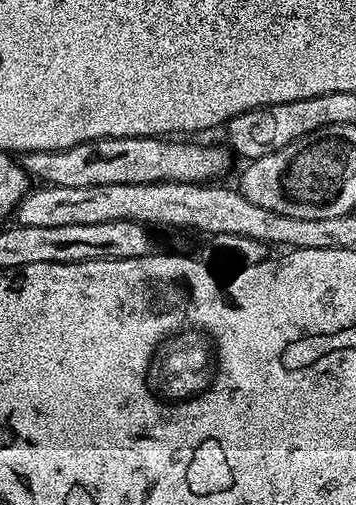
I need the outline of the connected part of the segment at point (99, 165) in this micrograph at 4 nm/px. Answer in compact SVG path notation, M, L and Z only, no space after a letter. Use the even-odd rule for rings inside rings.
M127 136L88 140L85 144L70 146L57 152L26 152L22 167L29 177L58 186L90 186L91 184L149 184L173 180L203 184L216 182L228 172L234 156L227 147L216 144L183 144L183 139L164 139L154 136Z

